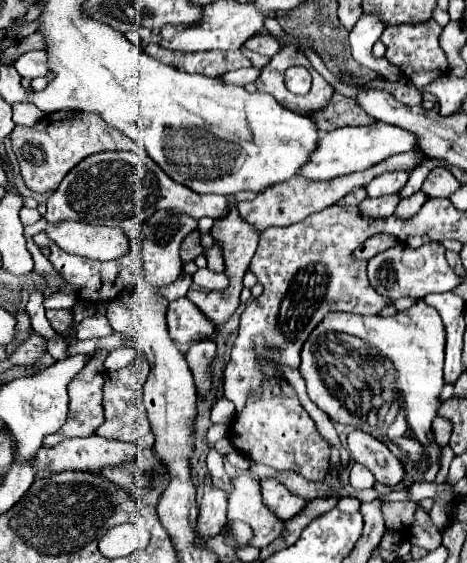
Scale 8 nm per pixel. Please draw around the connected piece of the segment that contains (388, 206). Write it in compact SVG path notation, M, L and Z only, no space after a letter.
M390 195L390 197L378 197L378 199L370 199L366 197L358 209L362 217L372 217L372 219L384 219L390 217L398 205L398 195Z

